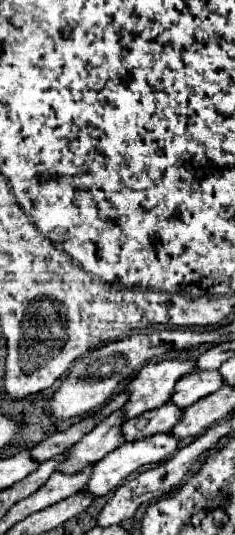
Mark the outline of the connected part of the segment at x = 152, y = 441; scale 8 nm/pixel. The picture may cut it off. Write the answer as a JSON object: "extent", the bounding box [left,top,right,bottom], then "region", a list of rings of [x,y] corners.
{"extent":[82,434,178,498],"region":[[[158,434],[158,436],[148,436],[144,440],[136,440],[136,442],[126,442],[120,448],[116,448],[114,452],[110,452],[104,460],[100,460],[100,464],[96,464],[92,468],[92,476],[86,482],[86,486],[82,488],[84,494],[90,494],[92,498],[100,498],[106,496],[108,492],[112,492],[114,488],[118,488],[122,484],[122,480],[126,480],[132,472],[136,472],[142,466],[148,464],[158,464],[164,458],[168,458],[170,454],[174,454],[178,450],[178,440],[172,434]]]}

